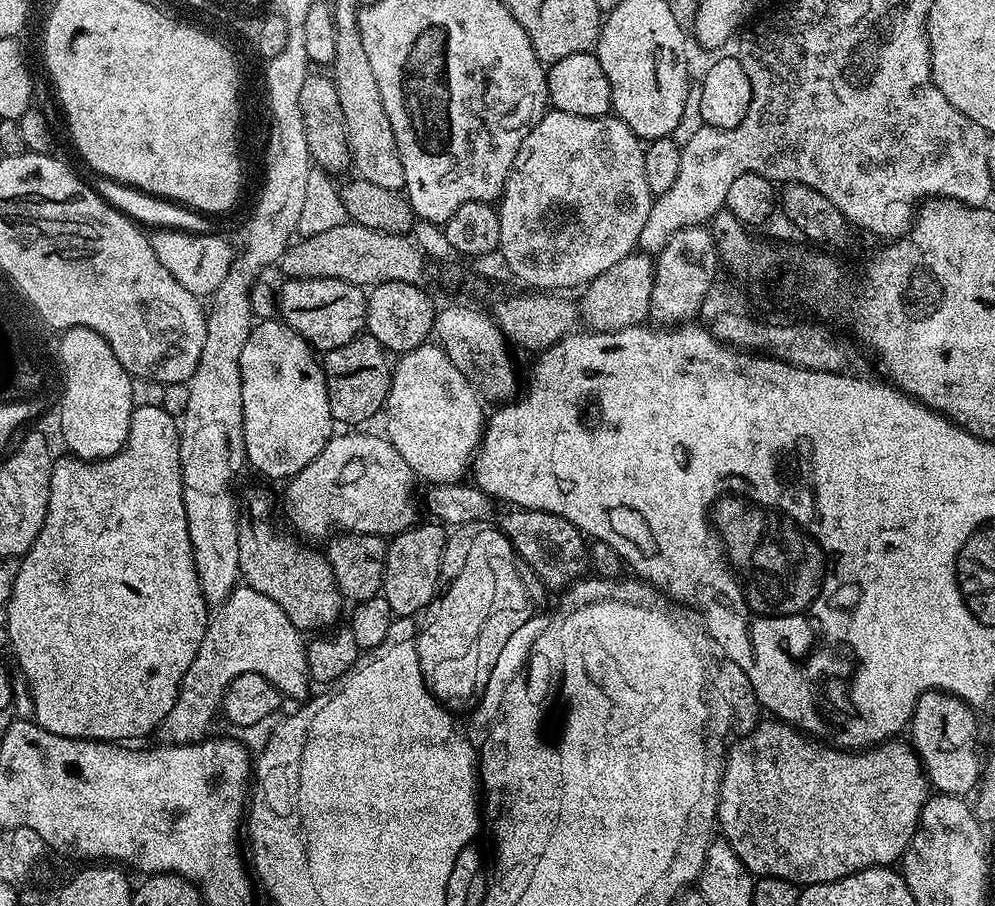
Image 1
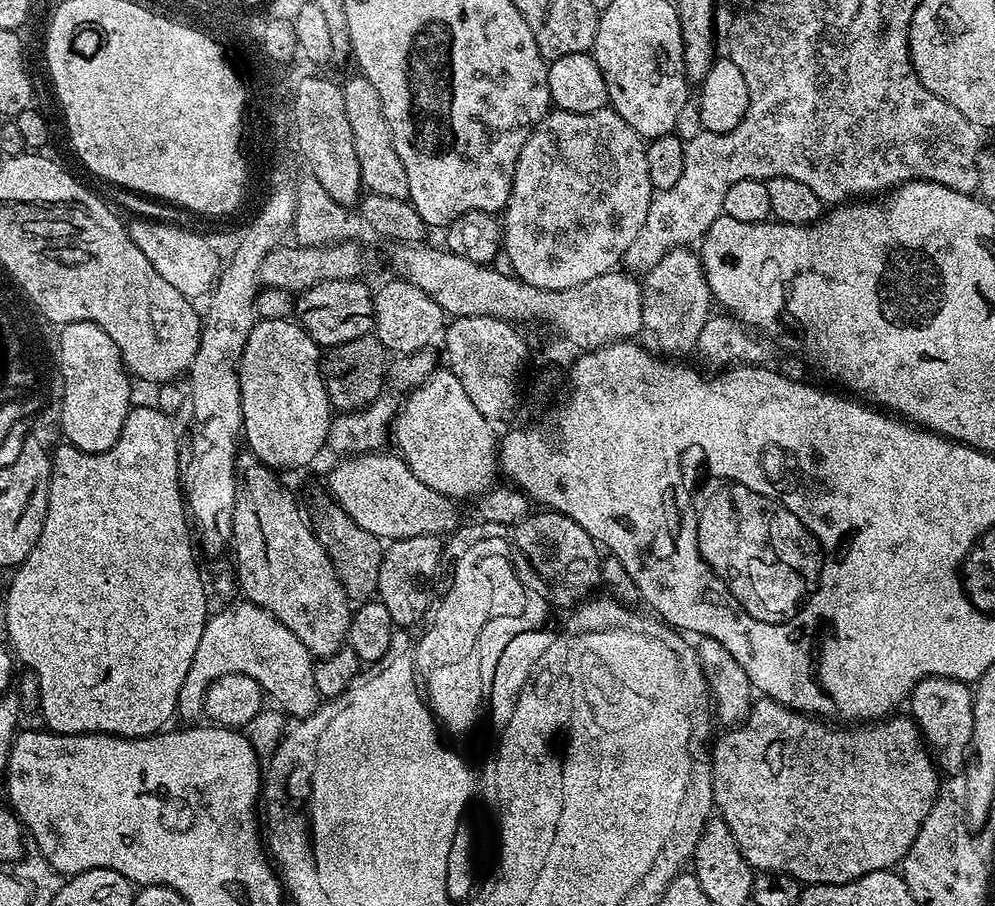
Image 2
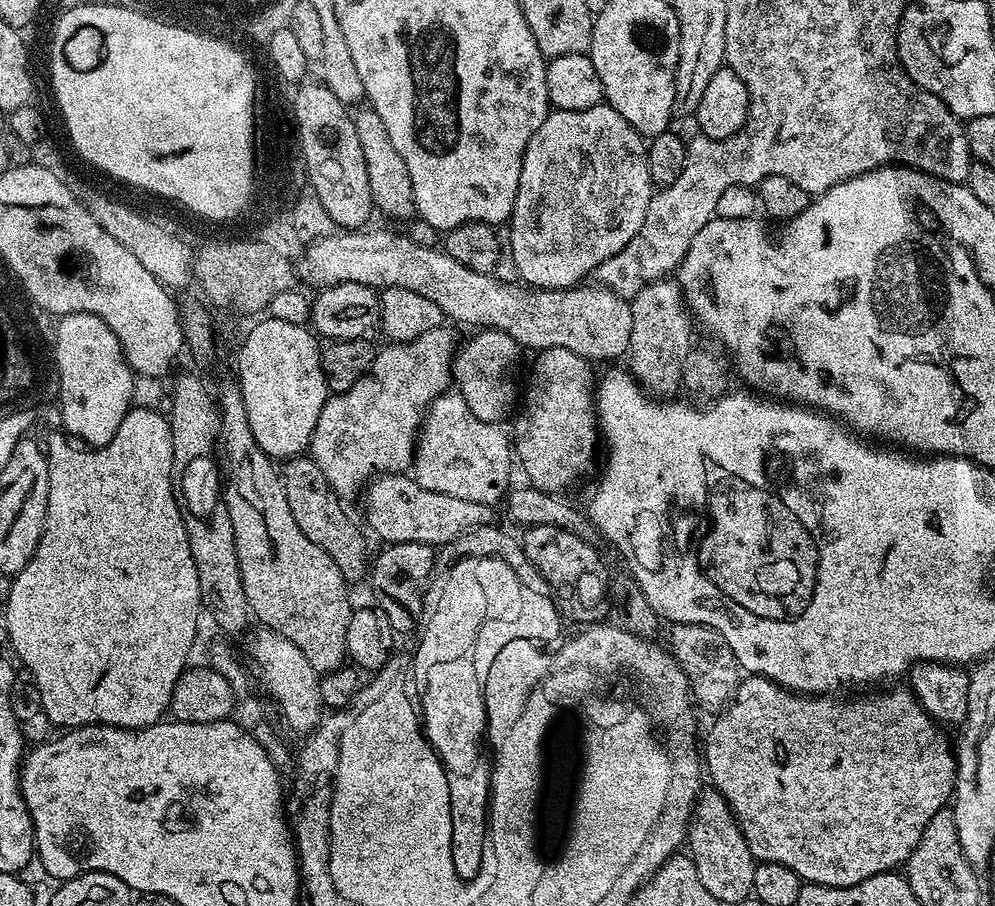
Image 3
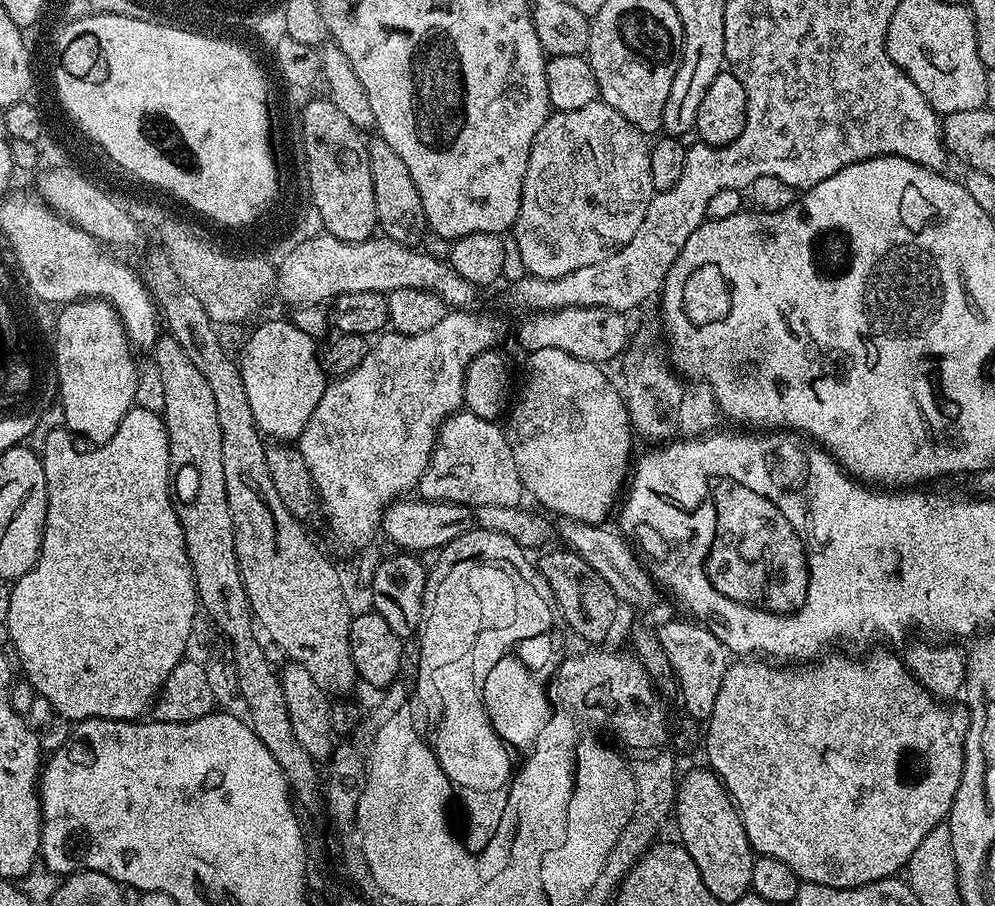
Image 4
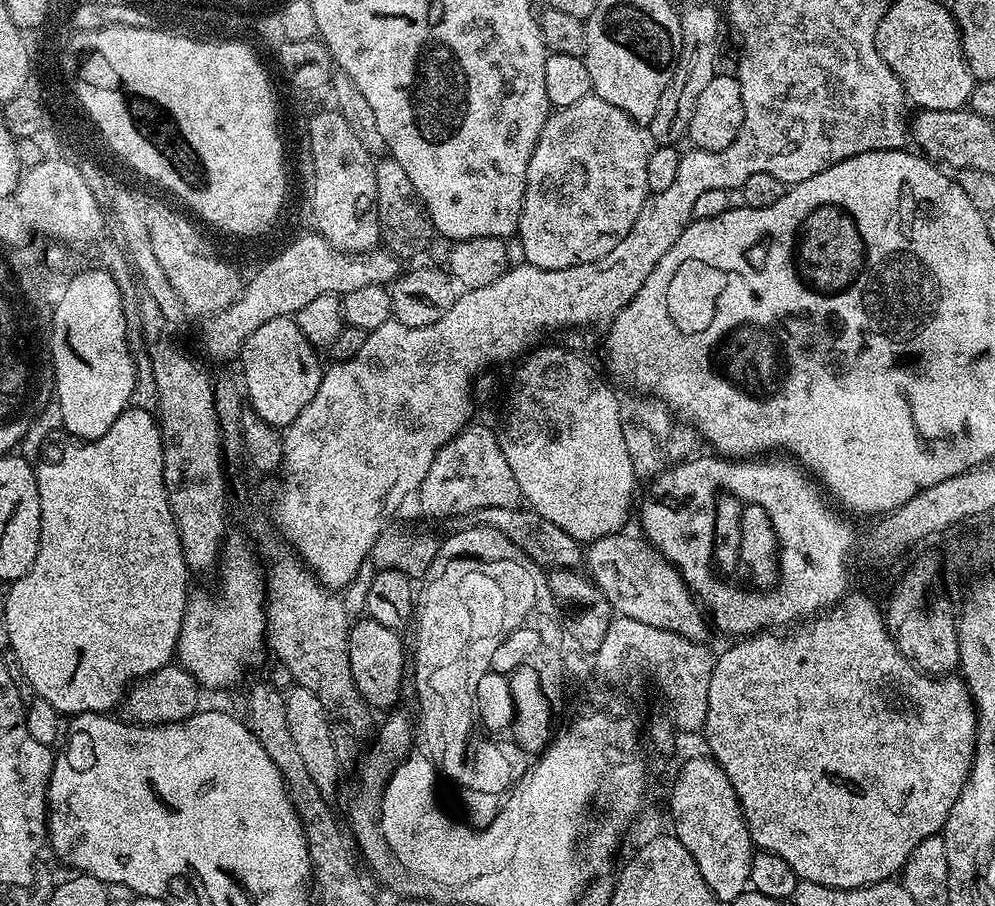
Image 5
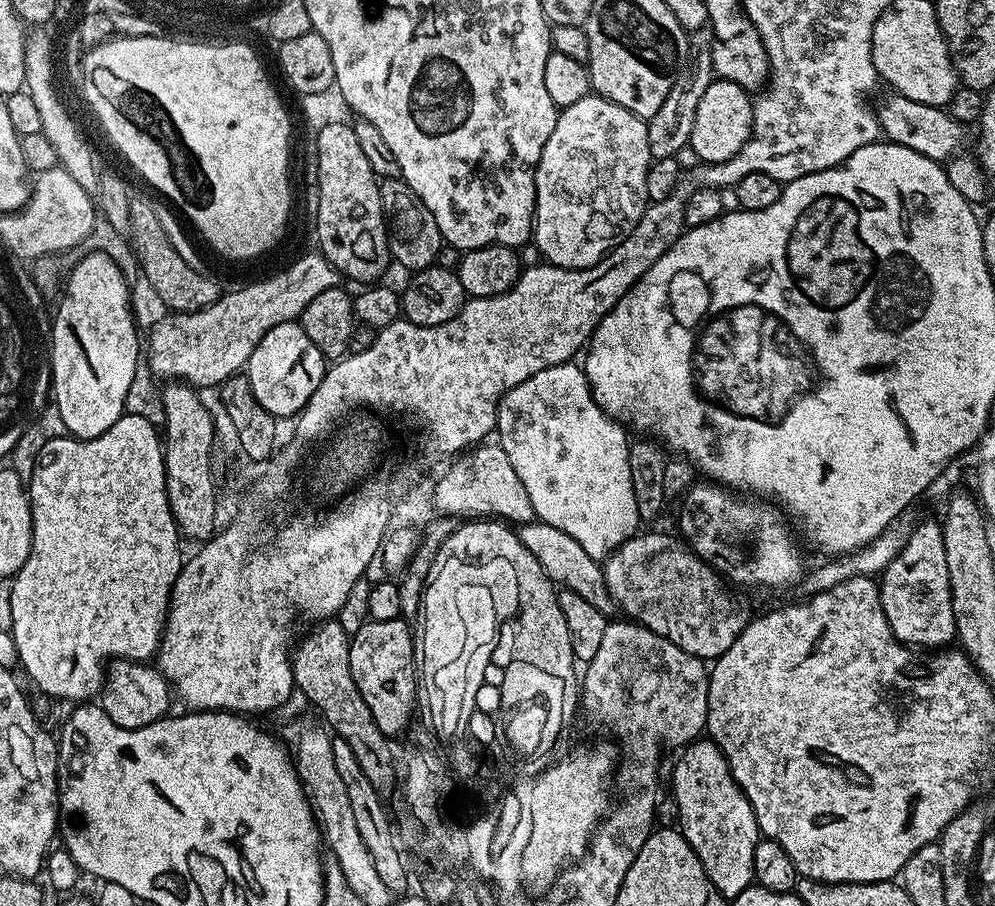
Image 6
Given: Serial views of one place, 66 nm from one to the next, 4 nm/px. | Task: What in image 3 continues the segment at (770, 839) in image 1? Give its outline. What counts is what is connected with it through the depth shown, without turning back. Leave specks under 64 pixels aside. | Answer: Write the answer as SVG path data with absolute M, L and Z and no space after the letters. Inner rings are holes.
M748 674L748 675L745 675L745 676L744 676L744 677L743 677L743 679L741 679L741 680L740 680L740 682L739 682L739 684L738 684L738 686L737 686L737 688L736 688L736 692L735 692L735 693L733 693L733 695L732 695L732 698L731 698L731 700L729 700L729 702L728 702L728 707L727 707L727 708L725 708L725 709L724 709L724 711L723 711L723 712L721 712L721 713L719 713L719 715L717 715L717 716L716 716L716 717L715 717L715 719L713 719L713 720L716 720L716 721L714 721L714 722L713 722L713 724L712 724L712 729L710 729L710 730L709 730L709 732L708 732L708 737L706 737L706 738L705 738L705 740L704 740L704 737L703 737L703 740L702 740L702 764L703 764L703 767L704 767L704 768L705 768L705 769L706 769L706 776L707 776L707 779L708 779L708 776L709 776L709 778L710 778L710 779L712 779L712 784L711 784L711 787L712 787L712 788L713 788L713 789L715 789L715 791L717 791L717 792L720 792L720 793L721 793L721 794L722 794L722 798L726 798L726 802L727 802L727 803L728 803L728 805L729 805L729 806L730 806L730 810L731 810L731 811L732 811L732 812L733 812L733 813L734 813L734 814L735 814L735 816L736 816L736 821L737 821L737 822L738 822L738 826L739 826L739 827L740 827L740 829L741 829L741 830L742 830L742 834L743 834L743 835L744 835L744 837L745 837L745 838L746 838L746 846L750 846L750 854L751 854L751 855L752 855L752 857L753 857L753 858L755 858L755 860L757 860L757 862L778 862L778 863L779 863L779 864L781 864L781 865L782 865L782 866L790 866L790 870L794 870L794 874L798 874L798 875L799 875L799 876L800 876L800 878L801 878L801 881L804 881L804 882L807 882L807 883L809 883L809 884L825 884L825 885L826 885L826 886L834 886L834 887L835 887L835 888L845 888L845 887L846 887L846 886L854 886L854 885L855 885L855 884L857 884L857 883L858 883L858 882L866 882L866 878L874 878L874 874L882 874L882 873L883 873L883 872L891 872L891 871L893 871L893 870L896 870L896 869L899 869L899 868L900 868L900 867L901 867L901 866L904 866L904 865L907 865L907 862L908 862L908 859L909 859L909 858L910 858L910 854L911 854L911 853L912 853L912 851L913 851L913 850L914 850L914 846L918 846L918 838L922 838L922 830L926 830L926 822L930 822L930 818L934 818L934 814L938 814L938 812L939 812L939 811L942 811L942 810L944 810L944 809L945 809L945 808L946 808L946 805L947 805L947 804L948 804L948 803L949 803L949 801L951 801L951 799L952 799L952 797L953 797L953 795L954 795L954 789L955 789L955 786L956 786L956 754L955 754L955 751L954 751L954 744L953 744L953 741L952 741L952 740L951 740L951 739L950 739L950 740L949 740L949 741L948 741L948 736L947 736L947 734L946 734L946 733L944 733L944 732L947 732L947 731L945 731L945 729L944 729L944 728L943 728L943 727L941 727L941 725L939 725L939 724L937 724L937 723L936 723L936 721L935 721L935 720L933 720L933 719L932 719L932 716L931 716L931 715L930 715L930 714L926 714L926 710L925 710L925 709L924 709L924 708L923 708L923 707L922 707L922 706L921 706L921 704L919 704L919 703L918 703L918 702L917 702L917 700L916 700L916 696L915 696L915 694L914 694L914 693L913 693L913 692L911 692L911 690L909 690L909 689L908 689L908 688L907 688L907 687L904 687L904 688L892 688L892 689L890 689L890 690L889 690L889 692L876 692L876 693L874 693L874 694L873 694L873 696L856 696L856 697L854 697L854 698L853 698L853 700L836 700L836 699L840 699L840 698L833 698L833 697L832 697L832 696L831 696L831 695L828 695L828 694L821 694L821 695L819 695L819 696L805 696L805 695L803 695L803 694L801 694L801 693L799 693L799 692L789 692L789 691L788 691L788 689L787 689L787 688L781 688L781 687L780 687L780 685L779 685L779 684L776 684L776 683L774 683L774 682L773 682L773 681L772 681L772 680L767 680L767 679L766 679L766 678L765 678L765 677L764 677L764 676L753 676L753 675L751 675L751 674Z

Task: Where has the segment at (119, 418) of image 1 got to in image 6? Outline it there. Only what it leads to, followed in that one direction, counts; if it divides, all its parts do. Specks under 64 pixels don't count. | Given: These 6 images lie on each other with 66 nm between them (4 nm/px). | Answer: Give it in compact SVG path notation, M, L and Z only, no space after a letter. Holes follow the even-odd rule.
M90 253L74 266L67 273L68 285L63 285L62 295L59 297L58 306L60 309L55 310L54 319L52 320L52 331L56 334L53 344L55 351L52 358L52 376L51 376L51 399L54 406L58 410L58 414L62 414L62 422L64 423L64 431L67 435L74 436L78 440L89 440L90 438L98 438L98 434L106 434L106 430L110 430L110 426L114 426L114 422L118 422L120 416L125 415L124 403L126 402L126 390L130 390L130 382L134 379L134 370L138 361L138 352L142 347L142 336L138 331L136 320L132 316L131 306L128 299L128 284L124 280L123 272L118 266L104 253Z

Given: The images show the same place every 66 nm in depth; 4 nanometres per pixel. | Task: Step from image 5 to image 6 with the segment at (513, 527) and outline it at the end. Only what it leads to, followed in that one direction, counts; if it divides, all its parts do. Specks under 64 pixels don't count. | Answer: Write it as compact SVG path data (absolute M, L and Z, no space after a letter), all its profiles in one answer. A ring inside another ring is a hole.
M533 518L528 524L519 525L518 535L522 546L526 546L526 550L530 550L534 558L538 558L538 566L542 566L542 570L553 585L581 595L582 598L586 598L586 602L590 602L590 606L598 606L598 610L602 613L612 614L617 611L604 581L603 567L590 554L586 554L582 546L574 538L570 538L564 530L558 530L555 526Z

